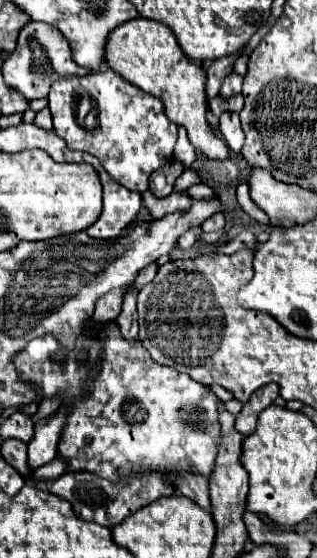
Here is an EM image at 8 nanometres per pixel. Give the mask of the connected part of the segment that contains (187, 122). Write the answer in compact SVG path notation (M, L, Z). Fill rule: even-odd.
M133 18L131 22L119 24L115 30L111 30L107 38L105 64L127 82L159 98L165 106L167 118L171 118L171 122L179 126L185 126L191 144L199 148L207 158L227 158L229 148L221 138L215 136L213 128L207 122L205 70L189 62L189 58L183 54L177 40L173 38L173 32L165 24L145 18Z

